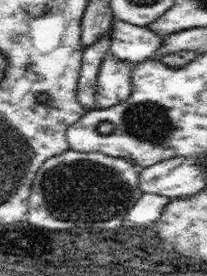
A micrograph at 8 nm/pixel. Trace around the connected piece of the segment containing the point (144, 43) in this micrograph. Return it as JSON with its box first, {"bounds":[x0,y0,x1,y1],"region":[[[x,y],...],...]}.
{"bounds":[109,18,164,66],"region":[[[116,18],[109,35],[110,52],[132,66],[155,57],[164,40],[147,26],[135,26]]]}

